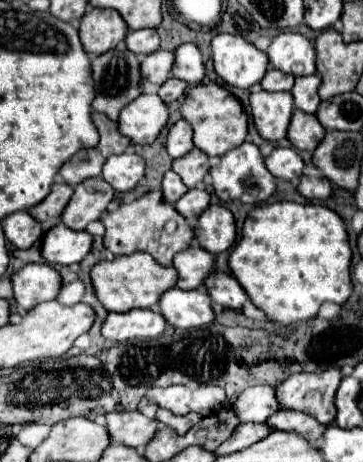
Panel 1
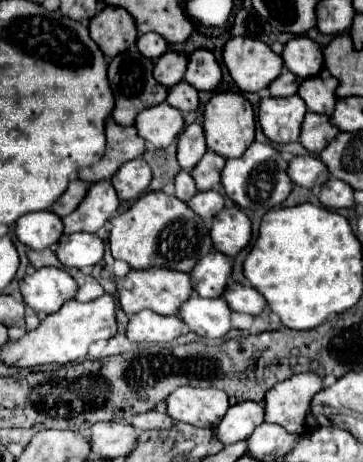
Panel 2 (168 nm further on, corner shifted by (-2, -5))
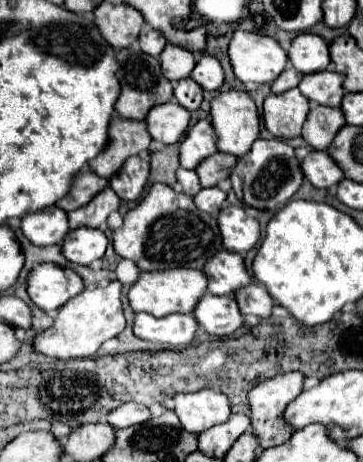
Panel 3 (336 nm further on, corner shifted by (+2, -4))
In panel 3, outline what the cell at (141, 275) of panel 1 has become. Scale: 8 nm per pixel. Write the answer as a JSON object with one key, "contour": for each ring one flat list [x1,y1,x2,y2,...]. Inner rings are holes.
{"contour":[[167,269,167,271,149,271,139,273,139,279,129,289,129,305,135,313,149,313,153,317,165,317,171,313,193,313,199,297,207,291,207,277,195,269]]}

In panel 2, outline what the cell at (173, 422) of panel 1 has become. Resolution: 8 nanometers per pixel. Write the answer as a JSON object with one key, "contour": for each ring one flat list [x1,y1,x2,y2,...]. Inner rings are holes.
{"contour":[[143,412,143,414,135,414,131,418,131,426,135,426,137,432,141,430,149,430,149,428,169,428,173,424,173,420,169,418,167,412]]}

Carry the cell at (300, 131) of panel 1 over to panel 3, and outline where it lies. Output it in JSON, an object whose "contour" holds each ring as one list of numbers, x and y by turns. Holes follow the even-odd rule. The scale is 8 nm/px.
{"contour":[[313,105,305,123,303,123,303,139,317,151,325,151,335,133,345,125,343,113,333,107,323,107,323,105]]}

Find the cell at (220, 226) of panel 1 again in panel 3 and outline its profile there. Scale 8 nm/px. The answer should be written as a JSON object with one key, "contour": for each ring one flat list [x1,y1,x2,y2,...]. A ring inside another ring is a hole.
{"contour":[[227,205,225,209,221,209,217,225,219,225,219,235,223,239,223,247,227,251,245,255,259,241,259,223,257,219,249,217,243,211,243,207]]}

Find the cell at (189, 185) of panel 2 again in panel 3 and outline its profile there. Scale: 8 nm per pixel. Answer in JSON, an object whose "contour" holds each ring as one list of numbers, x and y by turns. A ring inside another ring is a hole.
{"contour":[[179,167,179,169,177,169,177,181,181,183,183,193,189,195,189,197,195,197,195,193,201,189,195,171,187,171,187,169,181,169,181,167]]}

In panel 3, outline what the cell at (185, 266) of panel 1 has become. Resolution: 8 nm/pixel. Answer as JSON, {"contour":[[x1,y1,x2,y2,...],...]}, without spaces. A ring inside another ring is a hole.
{"contour":[[225,249,207,259,203,273,209,279,207,291,213,295,233,295,237,289,251,283,251,275,243,265,243,257]]}

